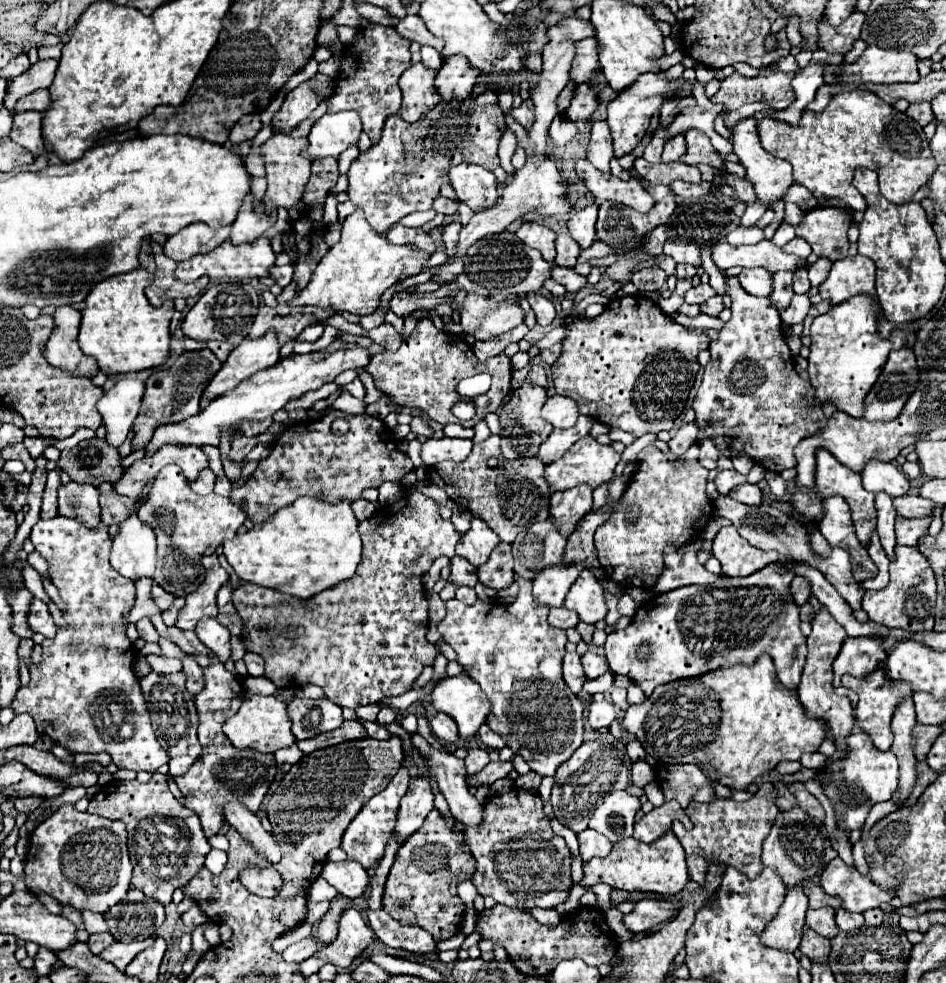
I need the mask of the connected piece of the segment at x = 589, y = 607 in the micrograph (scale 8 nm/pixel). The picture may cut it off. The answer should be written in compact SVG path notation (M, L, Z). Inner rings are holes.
M583 570L575 584L571 586L565 606L569 610L575 610L579 618L587 624L595 624L597 620L605 620L607 616L607 602L605 602L605 590L601 588L599 580L593 576L591 570Z

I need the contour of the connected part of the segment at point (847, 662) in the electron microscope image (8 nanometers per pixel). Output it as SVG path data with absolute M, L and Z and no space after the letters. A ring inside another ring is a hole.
M883 636L847 638L832 665L833 686L837 688L842 685L841 678L844 674L863 677L873 672L887 658L883 642Z

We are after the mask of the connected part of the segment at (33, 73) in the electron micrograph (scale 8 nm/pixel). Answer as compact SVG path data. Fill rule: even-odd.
M53 58L39 60L25 74L13 78L11 86L7 88L7 96L4 98L5 108L11 111L21 96L27 96L39 88L49 88L55 78L57 64L59 64L59 60L53 60Z

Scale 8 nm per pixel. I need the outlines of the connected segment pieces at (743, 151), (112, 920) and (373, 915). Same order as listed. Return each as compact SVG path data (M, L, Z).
M743 118L733 126L733 152L737 154L739 162L745 166L747 178L755 188L757 198L771 206L771 202L781 200L781 196L787 192L787 188L793 184L793 172L791 172L791 164L787 160L775 158L773 154L765 152L763 146L759 146L759 136L757 136L757 120L751 118Z
M135 888L129 890L125 902L115 904L105 914L109 932L119 942L149 938L157 932L155 924L163 920L165 920L163 908L153 898L145 898L145 894L141 894L141 890Z
M367 910L367 918L377 938L391 948L405 948L415 954L429 954L437 946L427 930L417 924L401 924L385 910Z

